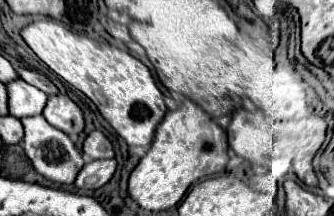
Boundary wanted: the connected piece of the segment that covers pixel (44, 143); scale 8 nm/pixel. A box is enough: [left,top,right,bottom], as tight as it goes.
[24,116,86,184]

